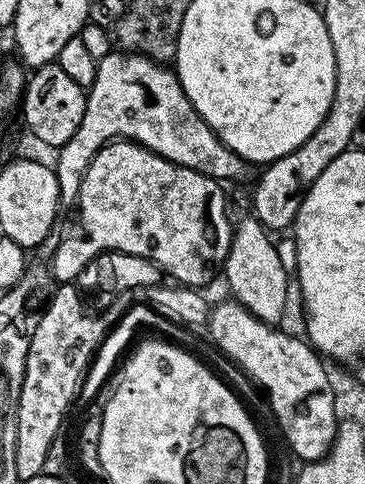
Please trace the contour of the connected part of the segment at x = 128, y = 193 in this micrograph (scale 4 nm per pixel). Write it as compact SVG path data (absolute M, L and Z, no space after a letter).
M121 138L119 140L113 140L111 144L104 144L98 150L98 154L94 154L94 158L90 162L90 166L86 170L86 174L80 183L78 193L78 205L80 204L80 232L74 233L73 236L66 237L65 240L61 239L59 243L57 243L56 251L53 252L50 257L53 281L75 281L80 271L102 252L125 252L131 256L146 258L152 261L165 277L171 278L181 286L187 286L197 290L203 289L205 287L203 284L210 283L215 276L218 276L221 269L223 269L226 258L228 257L228 251L232 245L234 224L233 221L228 221L228 212L224 209L224 188L225 185L213 176L207 176L198 170L190 170L186 166L178 166L174 162L170 162L166 158L154 154L148 148L136 144L133 140Z

